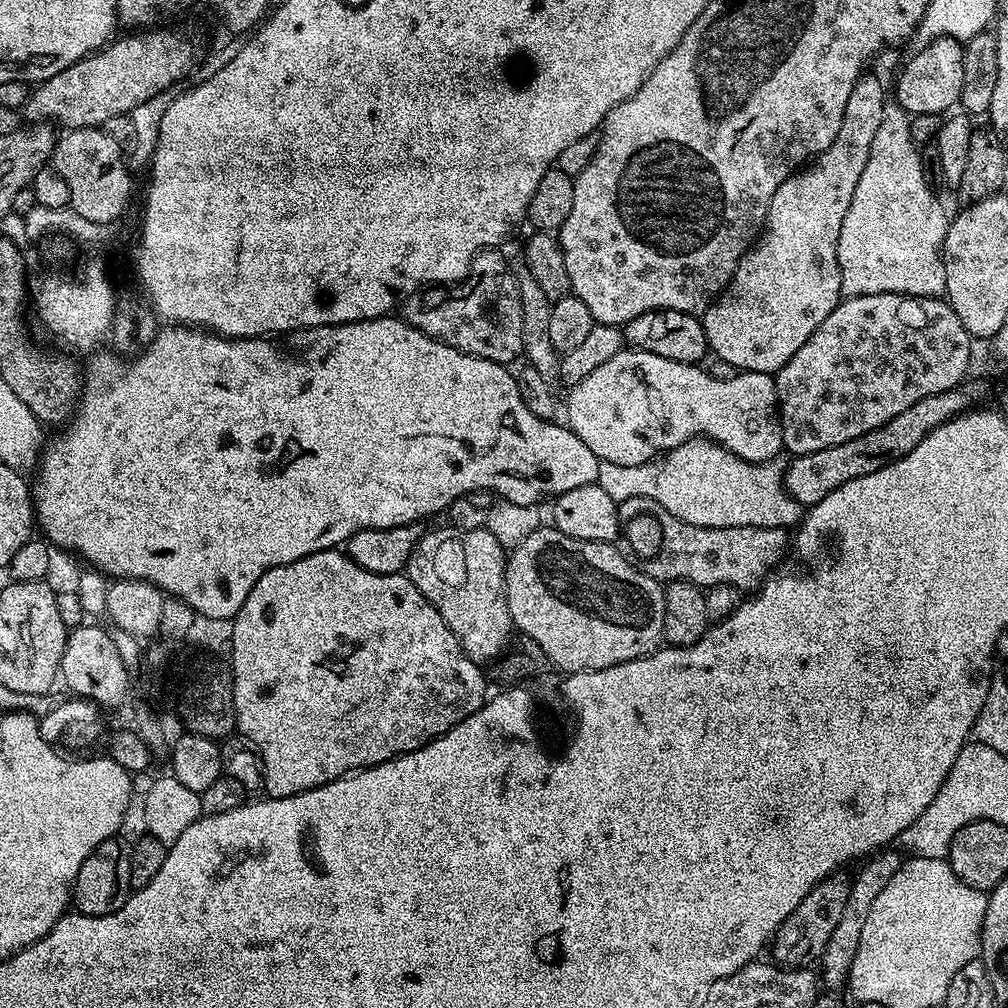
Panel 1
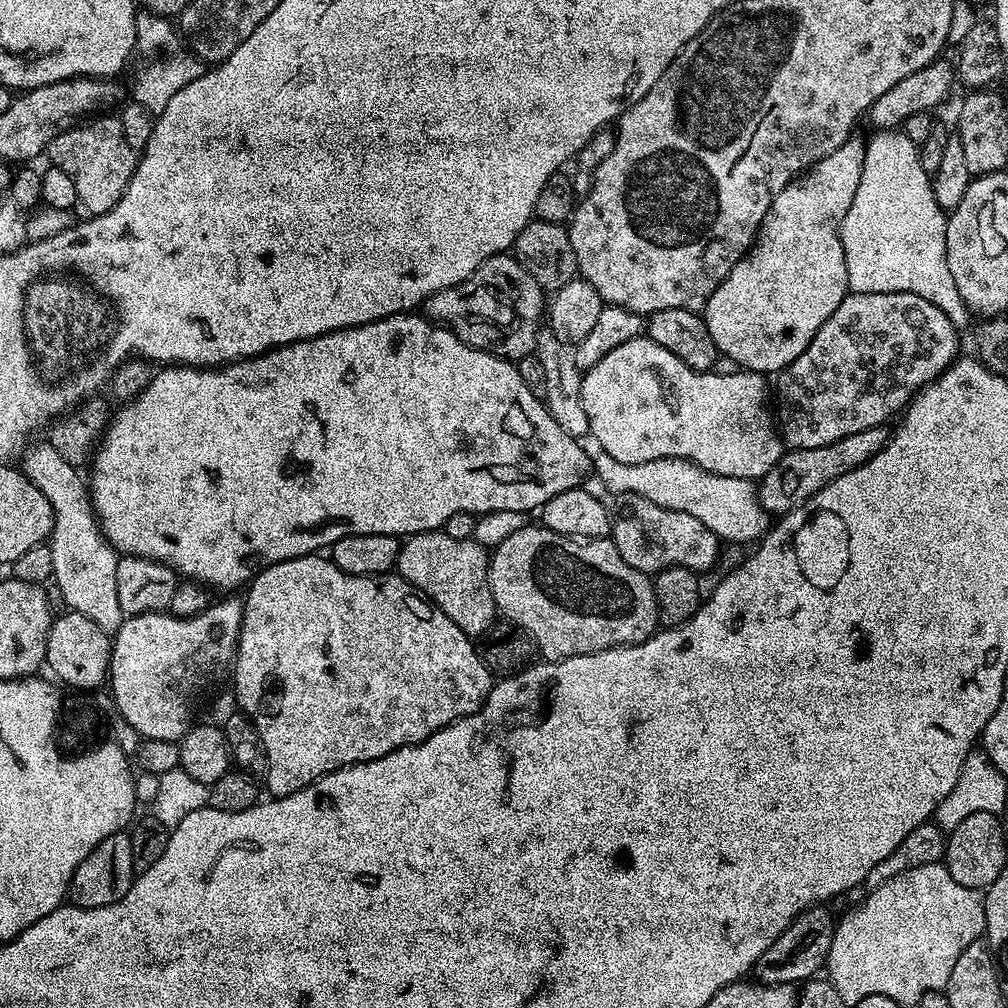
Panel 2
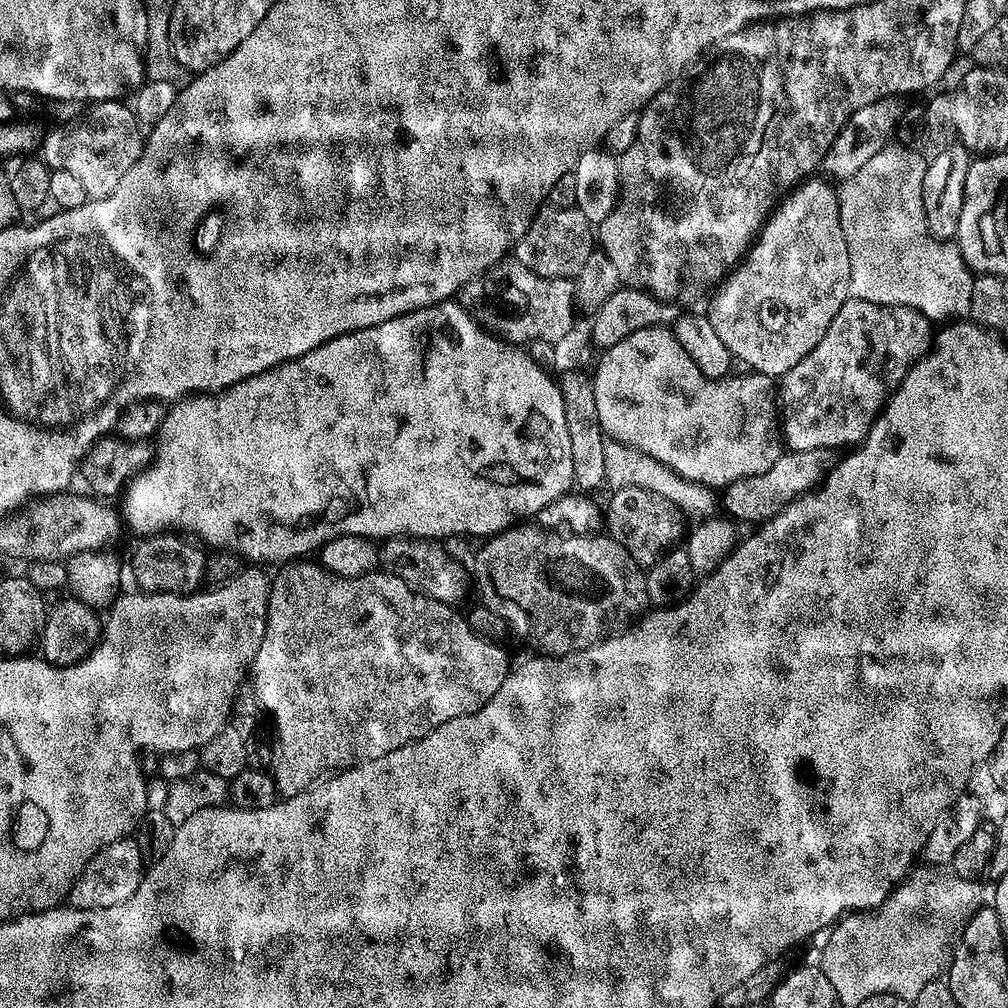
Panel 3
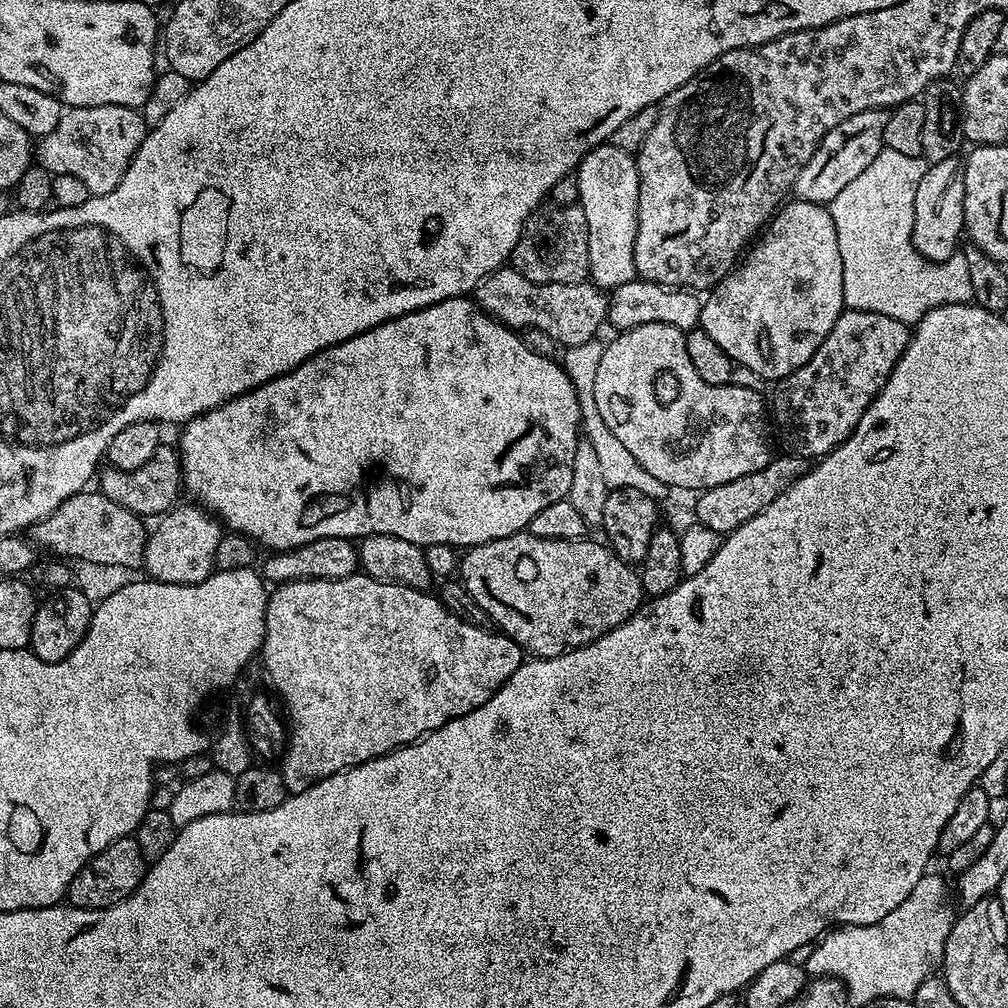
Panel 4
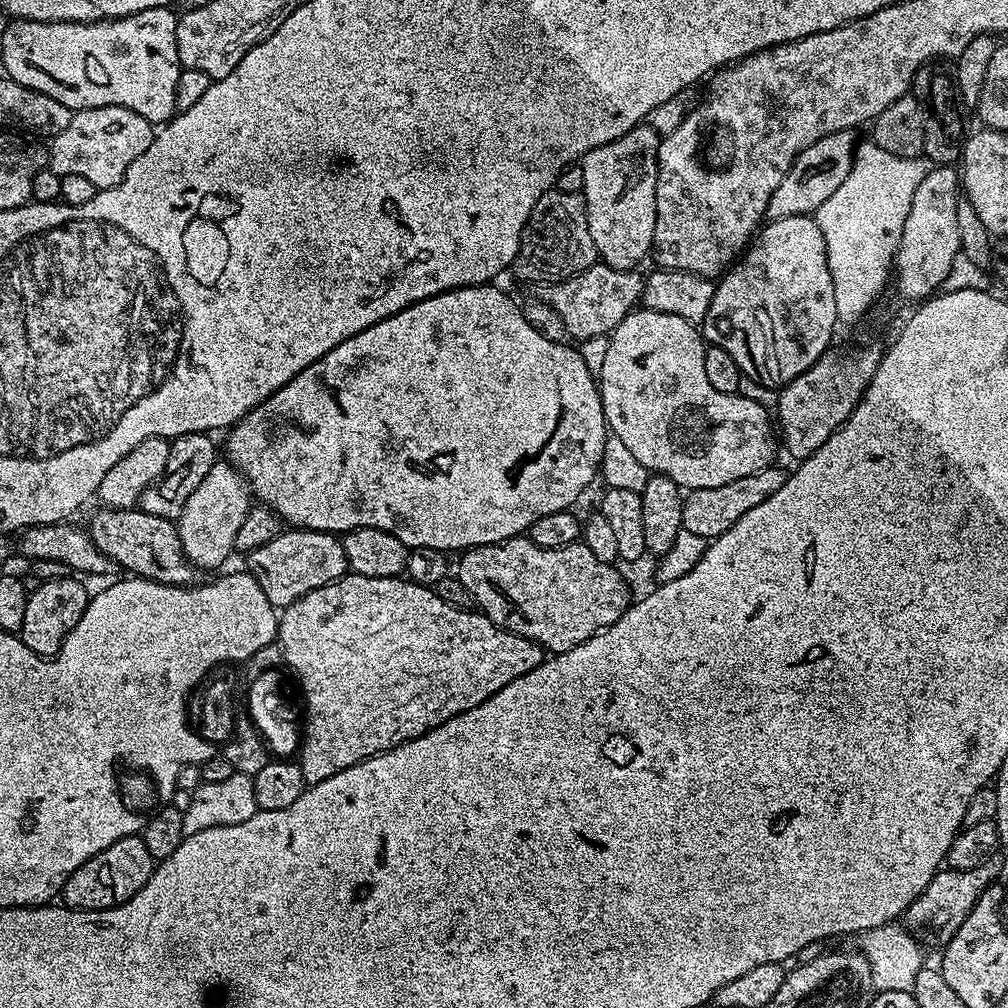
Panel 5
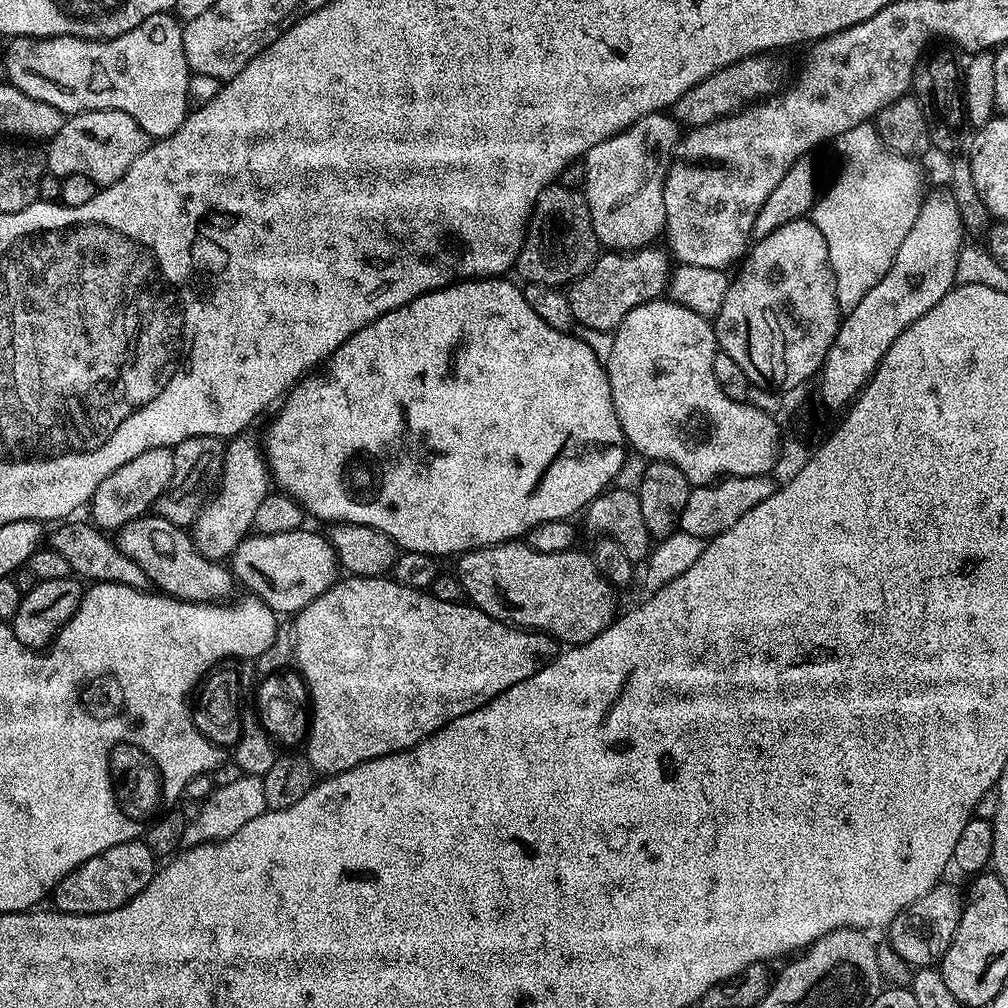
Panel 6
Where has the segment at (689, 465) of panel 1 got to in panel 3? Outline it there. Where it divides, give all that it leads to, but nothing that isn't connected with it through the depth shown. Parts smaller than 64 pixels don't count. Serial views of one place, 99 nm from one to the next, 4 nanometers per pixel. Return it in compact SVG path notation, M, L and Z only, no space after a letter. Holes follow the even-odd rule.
M615 442L605 443L604 458L606 460L606 481L613 489L617 488L637 488L638 490L650 490L650 494L659 494L660 497L666 498L666 502L674 502L685 517L692 518L712 518L717 515L718 496L713 489L708 488L705 484L690 482L682 478L670 466L650 458L646 454L625 447L624 444Z

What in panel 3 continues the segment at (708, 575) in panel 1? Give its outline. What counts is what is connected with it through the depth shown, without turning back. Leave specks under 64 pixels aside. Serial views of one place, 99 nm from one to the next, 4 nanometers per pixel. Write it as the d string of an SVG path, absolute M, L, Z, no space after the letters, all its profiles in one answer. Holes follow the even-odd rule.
M617 488L611 494L608 508L606 504L607 535L619 542L636 564L647 566L654 563L685 539L686 517L678 506L674 506L674 502L666 502L666 498L659 494L637 488Z

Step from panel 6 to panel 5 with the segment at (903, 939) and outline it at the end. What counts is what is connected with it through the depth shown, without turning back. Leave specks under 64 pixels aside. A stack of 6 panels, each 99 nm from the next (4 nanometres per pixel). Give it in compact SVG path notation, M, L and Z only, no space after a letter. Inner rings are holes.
M989 857L978 867L971 867L965 872L936 872L930 886L926 886L926 890L922 890L922 894L918 894L916 901L905 910L902 917L903 927L907 928L920 945L929 949L943 949L944 945L950 942L950 938L958 934L958 926L966 922L966 914L970 914L974 902L978 902L978 898L988 889L988 885L999 877L996 875L1001 872L1002 864L997 858Z

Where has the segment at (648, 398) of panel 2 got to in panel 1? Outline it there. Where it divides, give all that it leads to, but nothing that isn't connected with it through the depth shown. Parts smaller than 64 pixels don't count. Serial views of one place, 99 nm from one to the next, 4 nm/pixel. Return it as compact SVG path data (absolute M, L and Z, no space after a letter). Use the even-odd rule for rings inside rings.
M622 350L618 354L614 354L614 358L609 358L607 362L602 362L602 366L598 366L598 370L593 370L591 374L586 374L586 378L582 378L582 382L571 385L567 389L569 391L567 427L571 428L574 434L578 434L578 438L582 438L582 442L586 442L586 446L590 446L591 452L599 460L614 462L618 466L638 466L642 462L653 460L661 452L668 452L674 446L697 438L715 440L717 444L727 446L736 456L741 456L742 459L749 460L755 464L762 464L777 459L781 455L779 452L782 452L784 448L784 432L780 429L780 414L776 403L775 379L766 372L745 372L740 370L733 375L723 377L713 376L711 371L704 369L703 372L702 369L703 367L695 364L683 364L682 362L674 362L670 358L662 358L658 354Z

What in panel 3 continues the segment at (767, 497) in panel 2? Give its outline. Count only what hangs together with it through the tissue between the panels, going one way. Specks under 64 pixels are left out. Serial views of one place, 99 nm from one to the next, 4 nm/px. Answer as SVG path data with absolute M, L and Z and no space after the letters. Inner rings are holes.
M819 448L818 450L781 451L778 462L762 474L754 474L728 485L722 492L722 506L735 521L745 520L751 526L759 526L764 521L777 516L787 504L811 492L823 484L830 470L834 470L838 459L837 449Z

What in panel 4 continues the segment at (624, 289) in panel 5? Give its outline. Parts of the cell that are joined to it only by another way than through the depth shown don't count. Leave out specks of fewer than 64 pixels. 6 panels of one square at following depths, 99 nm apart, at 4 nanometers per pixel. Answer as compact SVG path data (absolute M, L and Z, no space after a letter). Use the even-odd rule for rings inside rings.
M505 266L496 268L487 276L474 293L475 303L480 308L493 316L495 320L506 325L513 330L527 330L538 328L543 332L550 334L556 339L557 345L564 346L569 344L570 347L576 348L579 344L588 344L596 336L596 331L600 327L605 327L608 319L608 299L605 289L596 287L591 282L583 284L539 284L530 282L530 278L523 276L517 268Z

